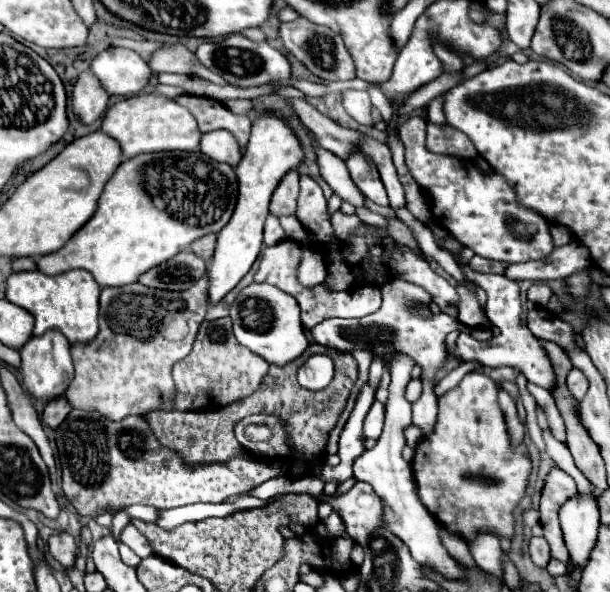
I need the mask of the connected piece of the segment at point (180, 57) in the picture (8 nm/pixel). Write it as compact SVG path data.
M166 44L158 52L154 52L154 56L148 64L154 72L176 72L176 74L186 72L186 74L196 74L196 76L214 84L222 86L228 84L221 76L214 74L212 70L208 72L208 68L204 68L198 62L196 54L190 52L188 48L184 48L182 44Z

